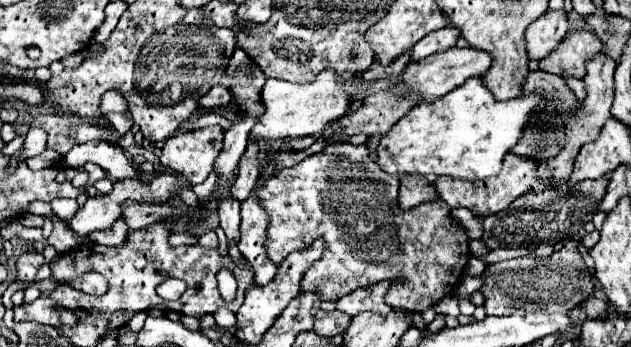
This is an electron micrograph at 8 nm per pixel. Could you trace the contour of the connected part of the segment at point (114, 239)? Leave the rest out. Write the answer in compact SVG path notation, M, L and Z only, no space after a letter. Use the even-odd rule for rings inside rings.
M118 219L110 229L106 231L98 231L98 233L92 233L90 237L100 243L100 245L108 245L108 247L118 247L122 243L128 241L128 235L130 235L130 227L126 227L124 219Z

